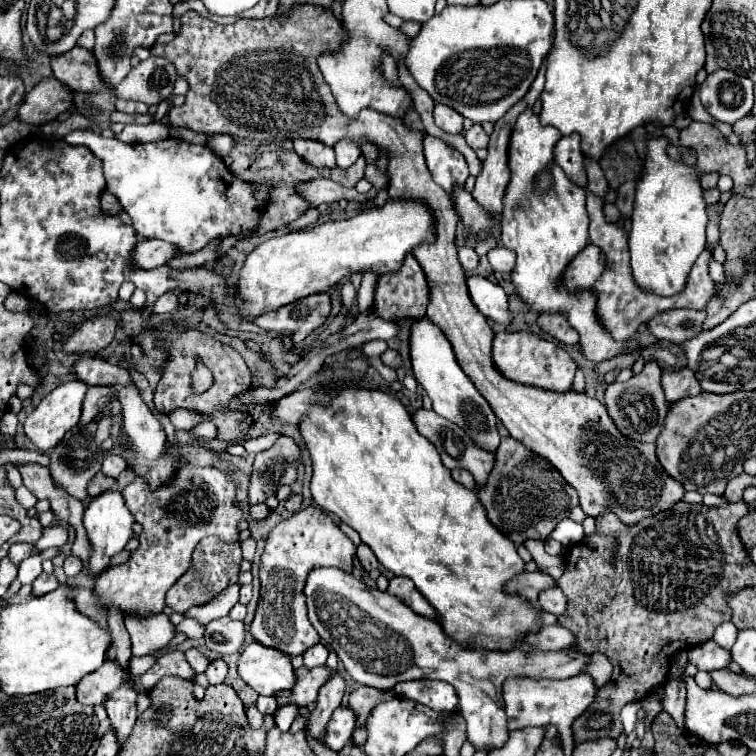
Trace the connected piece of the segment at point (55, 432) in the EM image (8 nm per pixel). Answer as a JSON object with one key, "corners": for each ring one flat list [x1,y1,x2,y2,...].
{"corners":[[69,381,65,385,59,385,57,389,53,389,37,407,35,411,25,419,25,435,29,437,29,441,39,449,39,451,49,451,53,449,61,439,63,435,67,433,67,429,71,429,77,421,79,421,79,415,81,415,81,403,83,403,83,397,85,397,85,391,87,391,87,385,81,383,81,381]]}

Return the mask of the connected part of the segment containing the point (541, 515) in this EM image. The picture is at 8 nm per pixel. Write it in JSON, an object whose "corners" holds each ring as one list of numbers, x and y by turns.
{"corners":[[505,437,497,449,495,469,485,487,479,489,479,501,487,511,487,519,499,531,515,545,523,545,527,539,545,539,559,521,569,517,569,509,579,503,579,497,545,459,531,455,515,439]]}

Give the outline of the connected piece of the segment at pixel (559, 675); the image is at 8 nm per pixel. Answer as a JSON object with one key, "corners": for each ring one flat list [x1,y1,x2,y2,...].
{"corners":[[317,567,309,571,309,585,303,589,309,609,309,621,321,635,325,643,337,653,343,661,345,671,361,685,369,685,375,689,391,689,399,681,411,679,439,679,455,687,459,697,459,713,467,725,467,741,475,747,475,751,493,751,507,743,509,729,507,729,507,715,503,707,501,685,507,677,547,677,547,679,565,679,573,677,583,671,589,655,585,653,565,653,565,651,523,651,523,649,509,649,509,651,477,651,459,645,451,639,439,623,423,619,421,615,413,613,405,603,389,595,387,591,369,589,363,581,355,579,351,573,337,569,337,567]]}

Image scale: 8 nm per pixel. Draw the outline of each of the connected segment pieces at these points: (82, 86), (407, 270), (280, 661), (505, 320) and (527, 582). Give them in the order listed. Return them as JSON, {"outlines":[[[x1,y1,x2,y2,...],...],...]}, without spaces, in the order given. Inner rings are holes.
{"outlines":[[[73,47,67,53,51,57,51,67,55,69,55,79,73,91,107,91,103,79,99,79,91,51,83,47]],[[407,253,403,259,403,271,383,273,377,281,373,313,387,319,417,319,425,315,429,303,427,279,417,259]],[[255,641,243,647,237,673,259,695,275,695,277,691,291,689,291,683,295,683,291,659]],[[469,275,467,277,467,287,469,295,475,303,475,307,487,317,493,319,501,325,509,325,513,319,513,313,509,311,507,303,507,293,503,291,501,285,491,283,489,279,481,275]],[[523,571,523,573,519,573,507,581,505,591,521,595,529,601,537,601,539,591,543,591,543,587,549,587,549,585,555,585,555,581,549,575,545,575,541,571,535,571,535,573]]]}

